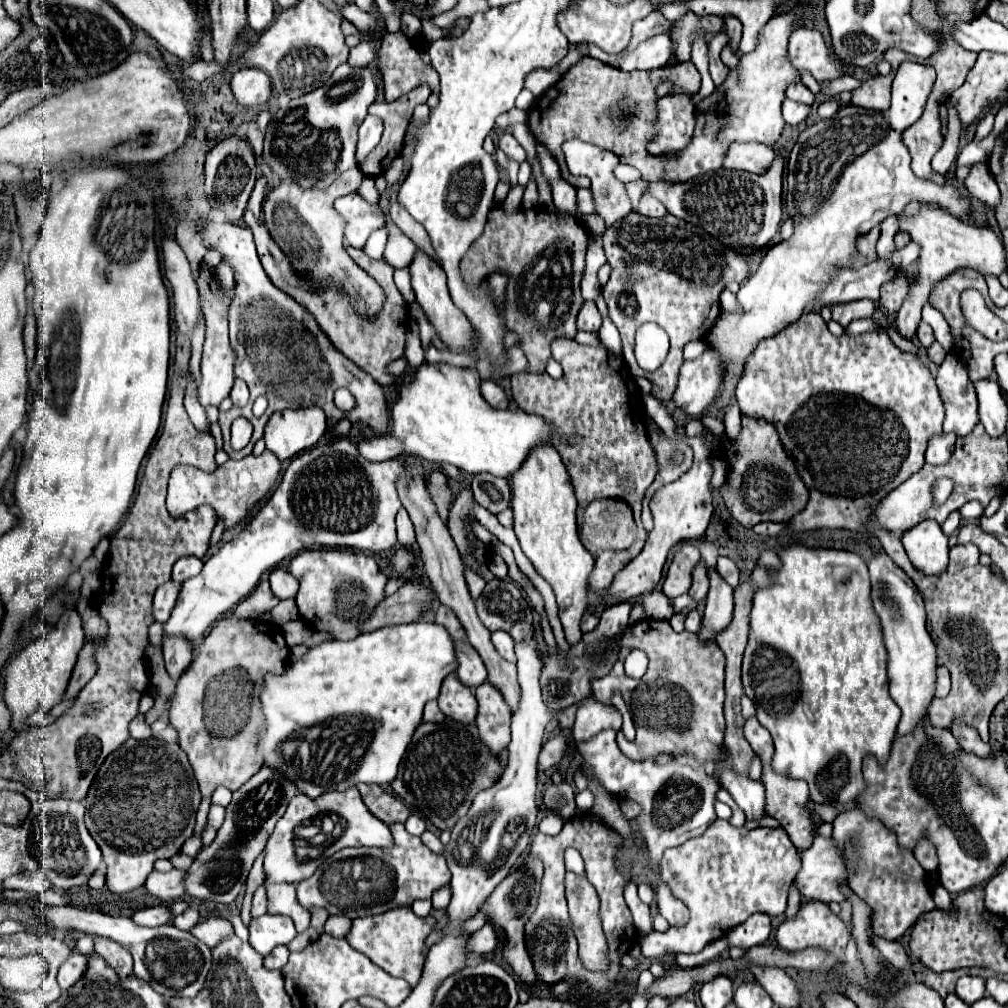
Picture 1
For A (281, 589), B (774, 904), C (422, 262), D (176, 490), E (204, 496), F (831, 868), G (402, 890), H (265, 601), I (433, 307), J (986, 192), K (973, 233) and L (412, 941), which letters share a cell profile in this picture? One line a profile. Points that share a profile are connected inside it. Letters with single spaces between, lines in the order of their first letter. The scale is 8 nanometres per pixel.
A
B
C I
D E
F
G
H
J
K
L

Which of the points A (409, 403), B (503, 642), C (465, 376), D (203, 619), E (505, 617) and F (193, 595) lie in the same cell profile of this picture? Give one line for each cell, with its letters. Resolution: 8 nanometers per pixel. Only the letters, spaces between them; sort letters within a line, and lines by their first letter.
A C
B
D F
E

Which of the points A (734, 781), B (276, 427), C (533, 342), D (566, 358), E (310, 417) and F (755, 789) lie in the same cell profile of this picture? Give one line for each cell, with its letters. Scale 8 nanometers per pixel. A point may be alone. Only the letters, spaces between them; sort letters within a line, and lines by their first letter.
A F
B E
C
D

